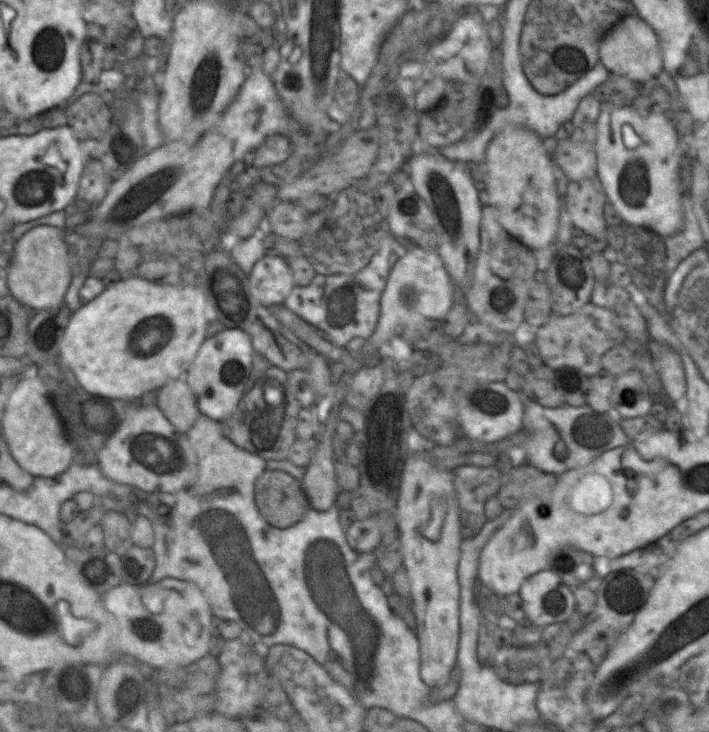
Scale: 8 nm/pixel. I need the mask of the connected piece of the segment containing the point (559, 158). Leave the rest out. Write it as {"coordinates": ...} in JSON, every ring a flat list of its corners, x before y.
{"coordinates":[[572,139,559,140,552,160,570,181,577,182,596,177,595,144]]}

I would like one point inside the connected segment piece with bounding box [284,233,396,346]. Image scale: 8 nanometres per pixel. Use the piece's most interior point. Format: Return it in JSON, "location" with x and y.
{"location":[343,306]}

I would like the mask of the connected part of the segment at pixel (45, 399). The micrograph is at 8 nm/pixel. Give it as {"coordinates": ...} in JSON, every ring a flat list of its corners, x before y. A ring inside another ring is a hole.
{"coordinates":[[36,373,23,376,6,404,1,433,17,464,33,477,55,477,73,463,73,452,62,422]]}

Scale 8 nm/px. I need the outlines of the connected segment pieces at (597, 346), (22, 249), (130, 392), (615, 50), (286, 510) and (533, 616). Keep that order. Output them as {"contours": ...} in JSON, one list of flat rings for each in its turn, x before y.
{"contours":[[[591,302,569,315,552,313,544,325,537,328,535,343,544,363,552,369,569,366,578,369,591,377,603,369,602,357,611,348,624,342,625,332,615,316,606,308,599,307]],[[37,226,15,242,7,268,7,285,12,296,32,312,63,302,71,279,72,269,64,240,64,229]],[[122,278,73,313,57,354,86,391,135,399,187,372,206,340,205,310,204,287]],[[626,15,600,40,600,62,611,74,618,74,633,81,656,78,664,70,663,53,655,30,639,15]],[[265,470,257,477,254,498,260,514,278,529,295,525,310,508,302,483,281,470]],[[551,569,528,576,519,594,525,617,541,628,557,622,567,622,576,609,574,589]]]}

